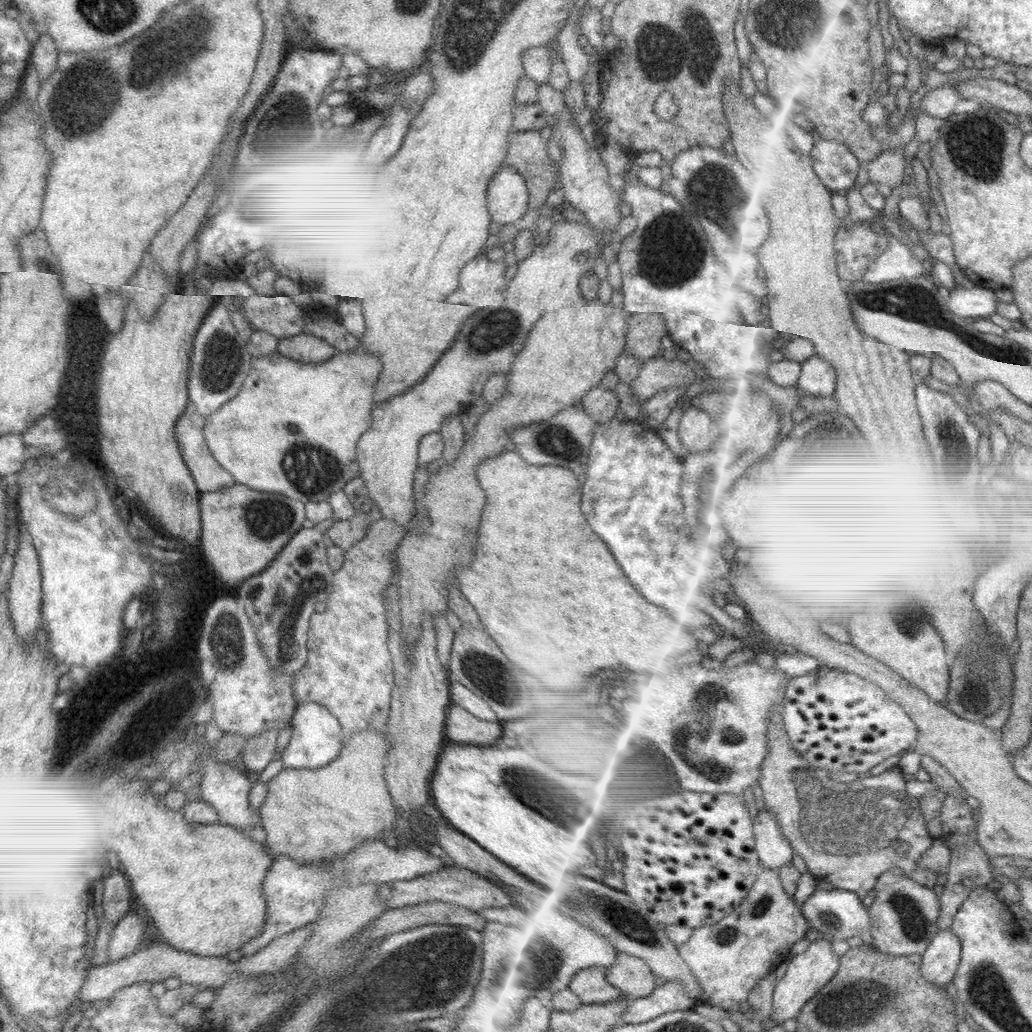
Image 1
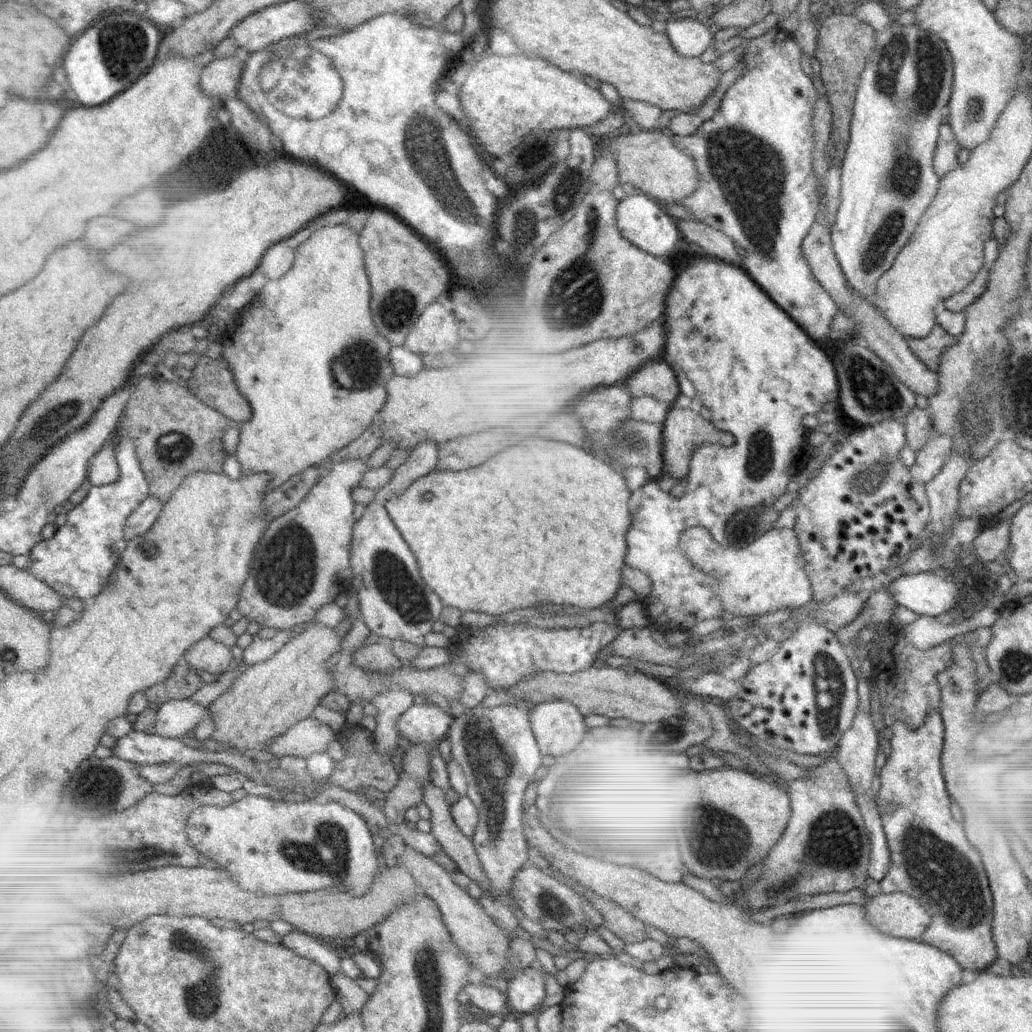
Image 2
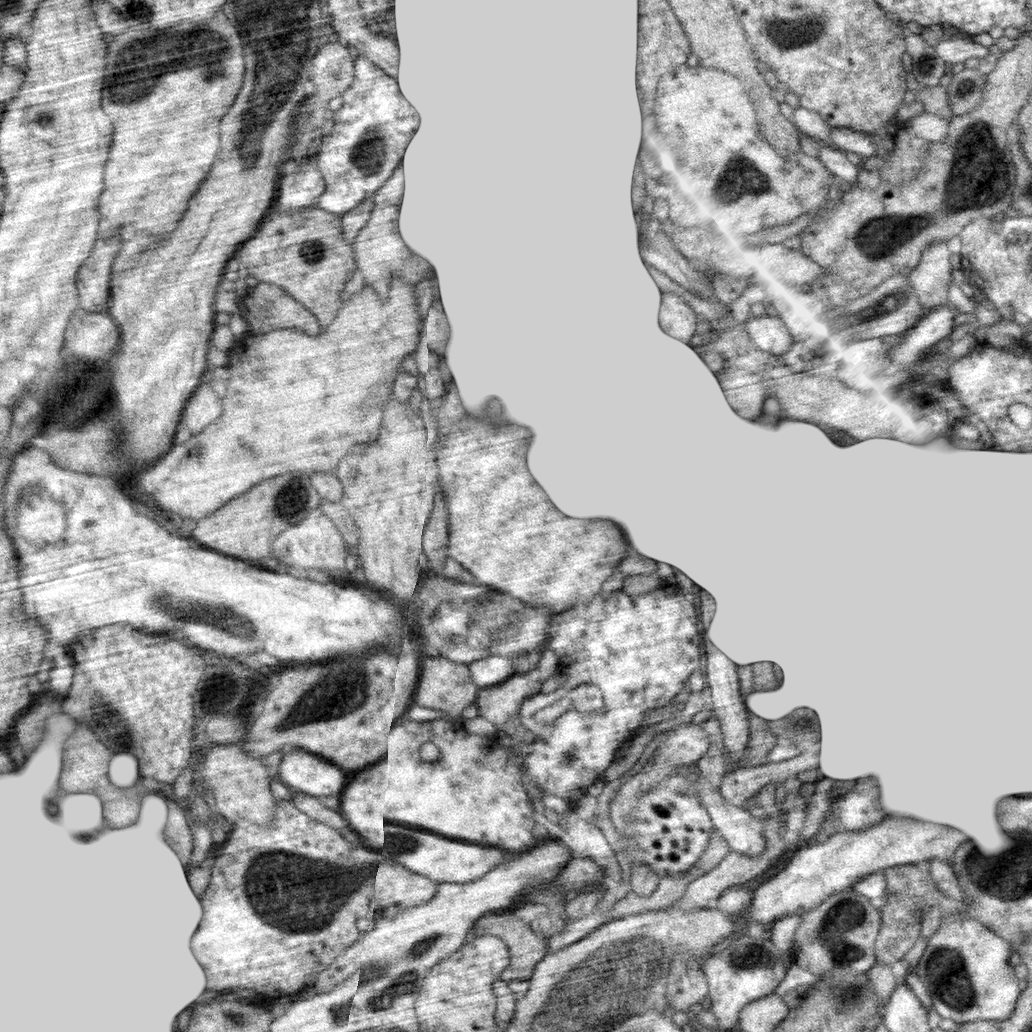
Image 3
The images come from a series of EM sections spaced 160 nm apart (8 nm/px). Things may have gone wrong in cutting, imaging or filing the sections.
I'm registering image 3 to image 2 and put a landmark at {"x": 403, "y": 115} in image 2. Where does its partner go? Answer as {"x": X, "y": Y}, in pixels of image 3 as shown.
{"x": 109, "y": 598}

